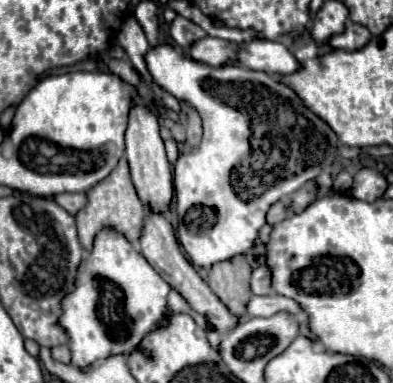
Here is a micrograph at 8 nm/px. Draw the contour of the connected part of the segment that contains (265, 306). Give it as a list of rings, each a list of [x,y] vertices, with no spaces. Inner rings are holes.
[[[275,293],[273,295],[265,295],[265,297],[253,295],[249,299],[249,303],[247,303],[247,313],[251,317],[271,317],[271,315],[275,315],[279,311],[295,315],[295,313],[301,311],[301,307],[293,299],[281,297],[281,295],[275,295]]]

